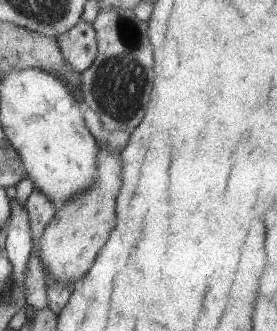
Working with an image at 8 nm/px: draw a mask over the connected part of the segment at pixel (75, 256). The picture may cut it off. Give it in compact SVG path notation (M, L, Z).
M98 144L99 156L98 167L93 184L84 193L79 193L76 197L69 199L59 210L56 210L55 216L51 222L44 228L44 235L40 238L38 252L42 253L42 264L46 265L48 272L58 283L77 283L84 274L91 268L99 250L103 248L103 244L109 240L109 234L115 226L116 218L116 198L121 188L122 170L120 156L117 153L111 154L111 150L107 146L107 150Z

